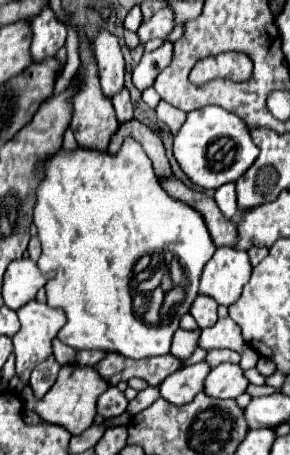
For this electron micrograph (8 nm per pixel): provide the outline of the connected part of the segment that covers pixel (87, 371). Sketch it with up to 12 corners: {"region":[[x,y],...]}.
{"region":[[69,364],[36,399],[21,392],[24,408],[41,422],[77,436],[93,424],[107,388],[93,368]]}

